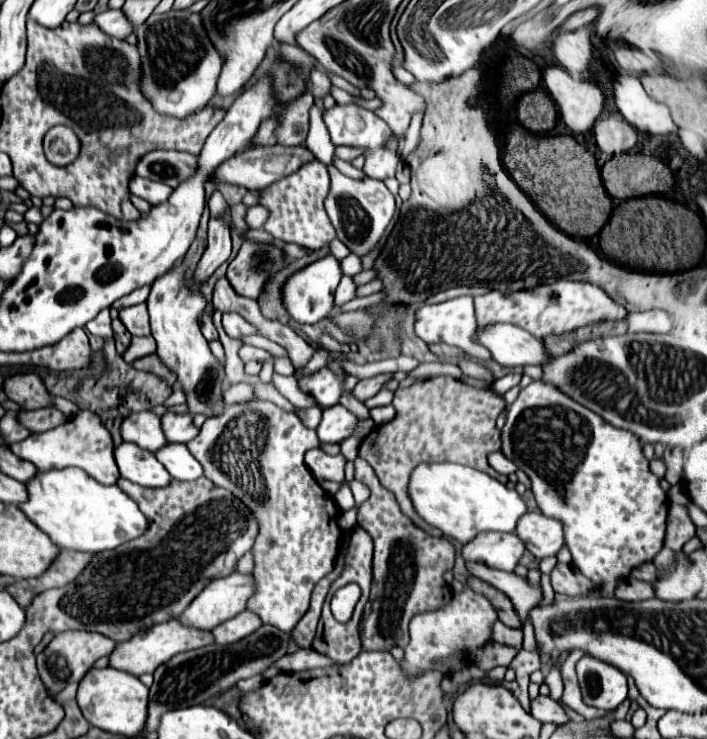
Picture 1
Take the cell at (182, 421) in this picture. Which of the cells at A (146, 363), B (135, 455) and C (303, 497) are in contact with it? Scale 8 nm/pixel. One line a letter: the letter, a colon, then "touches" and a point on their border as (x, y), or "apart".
A: apart
B: apart
C: touches (194, 436)

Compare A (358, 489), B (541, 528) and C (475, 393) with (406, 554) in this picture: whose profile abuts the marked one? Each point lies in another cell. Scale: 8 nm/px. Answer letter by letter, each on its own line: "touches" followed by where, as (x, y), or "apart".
A: touches (367, 486)
B: apart
C: touches (397, 499)

